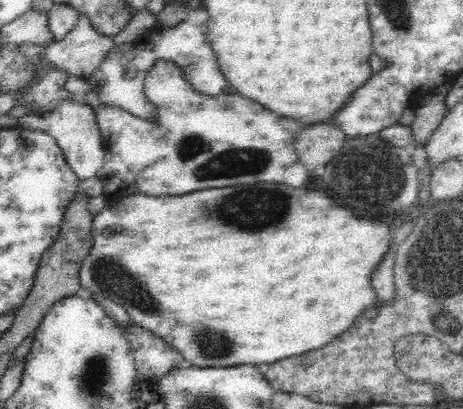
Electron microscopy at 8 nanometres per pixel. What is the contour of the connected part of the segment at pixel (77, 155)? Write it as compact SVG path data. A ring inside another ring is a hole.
M65 98L51 112L40 117L24 115L16 119L16 124L27 130L40 130L52 136L64 154L64 160L79 181L98 177L98 172L104 165L104 146L100 137L99 124L96 121L95 110L86 103L76 103Z

